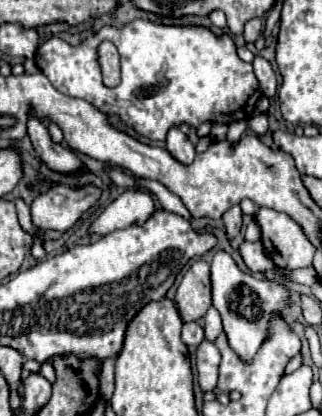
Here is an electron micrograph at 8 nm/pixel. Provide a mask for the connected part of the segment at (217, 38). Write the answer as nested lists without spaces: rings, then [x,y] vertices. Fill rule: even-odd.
[[[136,19],[122,29],[102,27],[100,33],[78,47],[52,37],[38,49],[36,63],[54,89],[86,99],[106,115],[118,115],[126,125],[152,141],[164,141],[166,133],[182,123],[200,127],[202,123],[228,125],[244,121],[254,113],[254,105],[262,97],[254,67],[238,57],[232,35],[216,35],[202,25],[176,27]],[[104,39],[112,41],[120,53],[122,81],[116,87],[102,83],[98,45]]]

